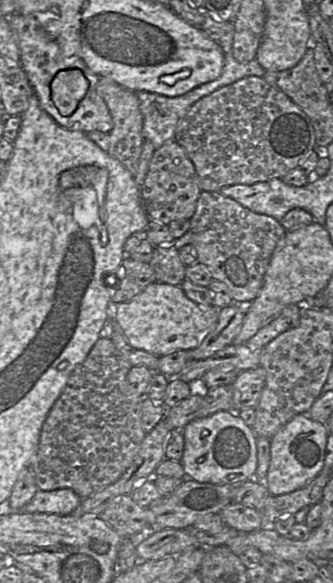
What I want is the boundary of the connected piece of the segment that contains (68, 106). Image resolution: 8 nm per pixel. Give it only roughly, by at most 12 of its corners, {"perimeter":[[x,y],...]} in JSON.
{"perimeter":[[77,68],[59,71],[51,99],[63,116],[84,98],[89,82]]}

